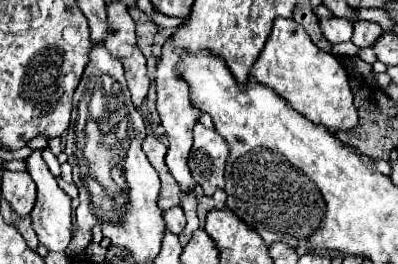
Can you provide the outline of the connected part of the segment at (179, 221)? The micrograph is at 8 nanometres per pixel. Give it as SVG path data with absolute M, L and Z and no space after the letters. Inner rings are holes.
M181 205L171 207L171 209L163 211L163 219L165 219L167 229L169 229L171 233L175 233L175 235L177 235L177 233L181 233L181 231L183 231L183 227L185 227L185 213L183 213Z

